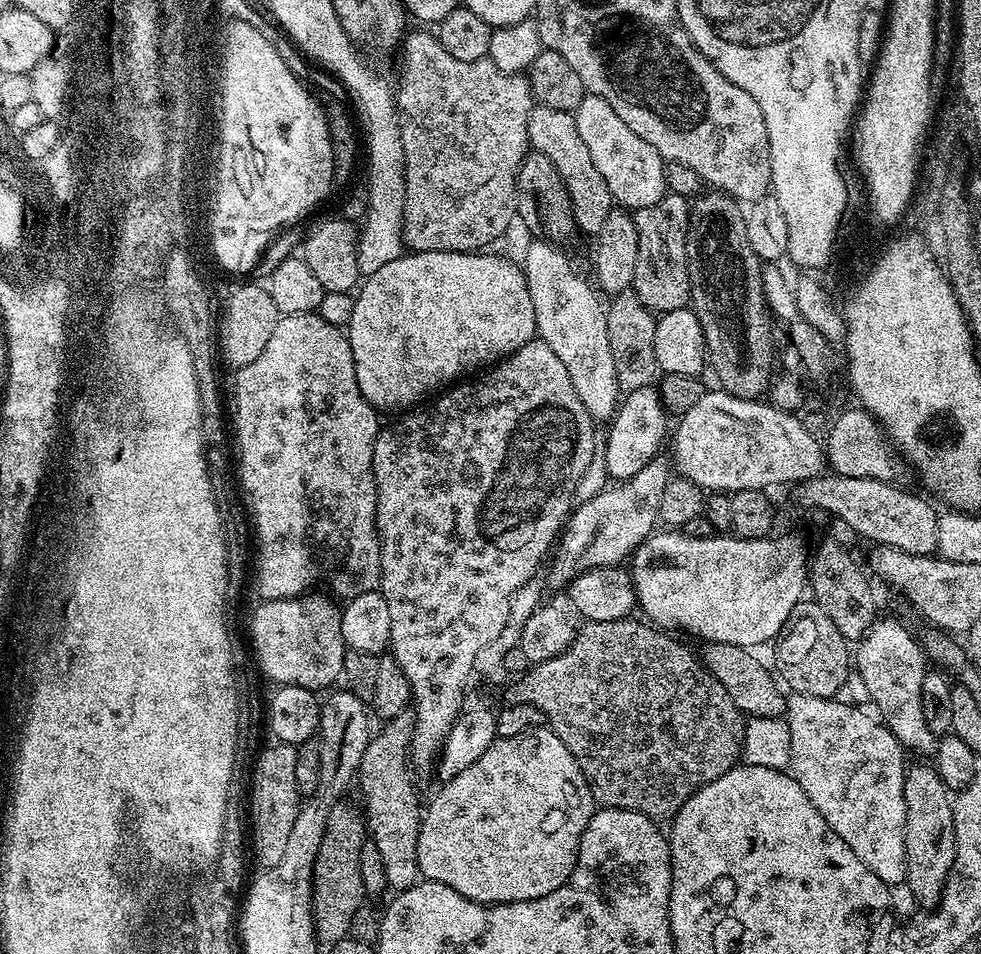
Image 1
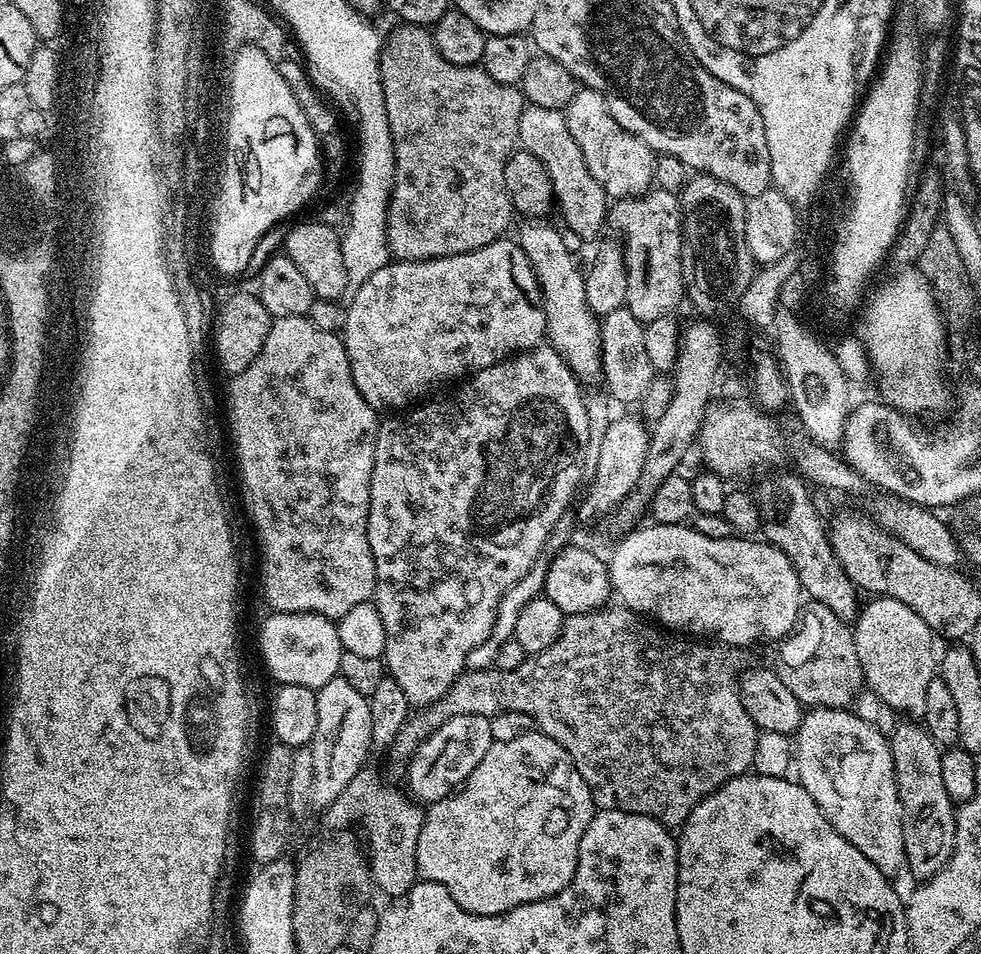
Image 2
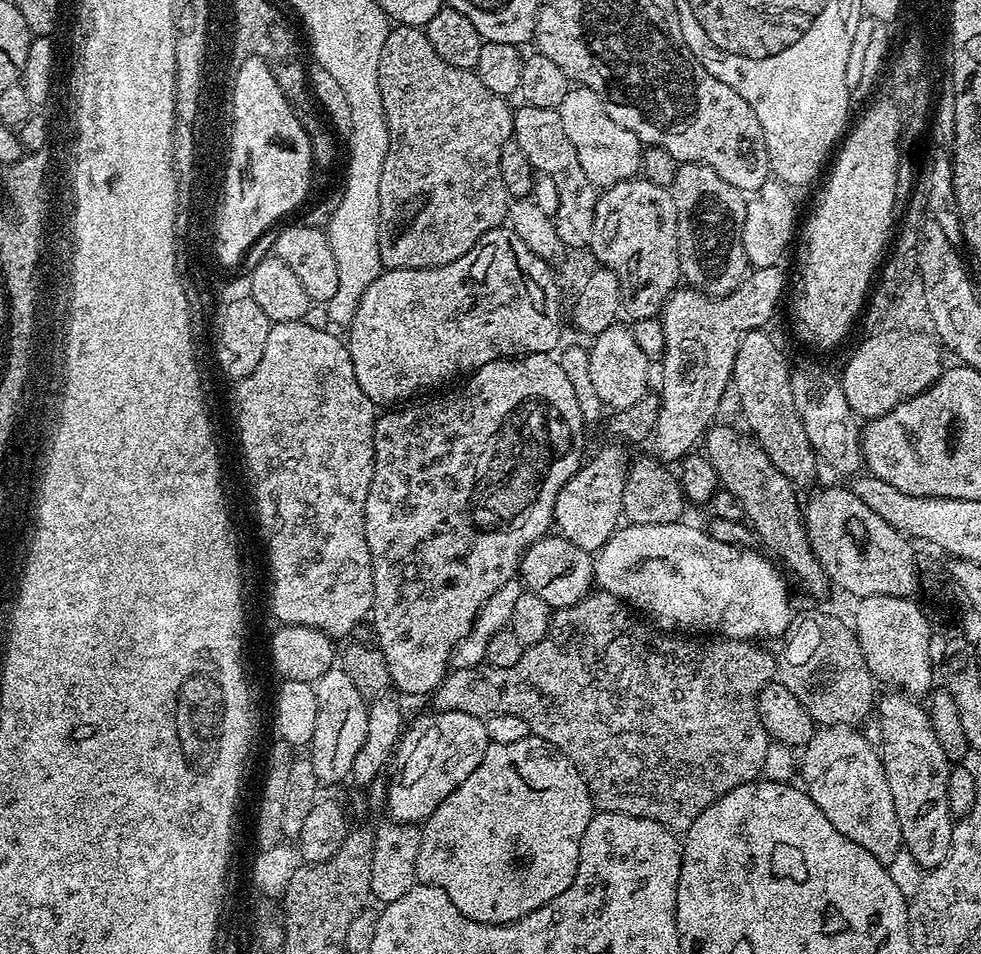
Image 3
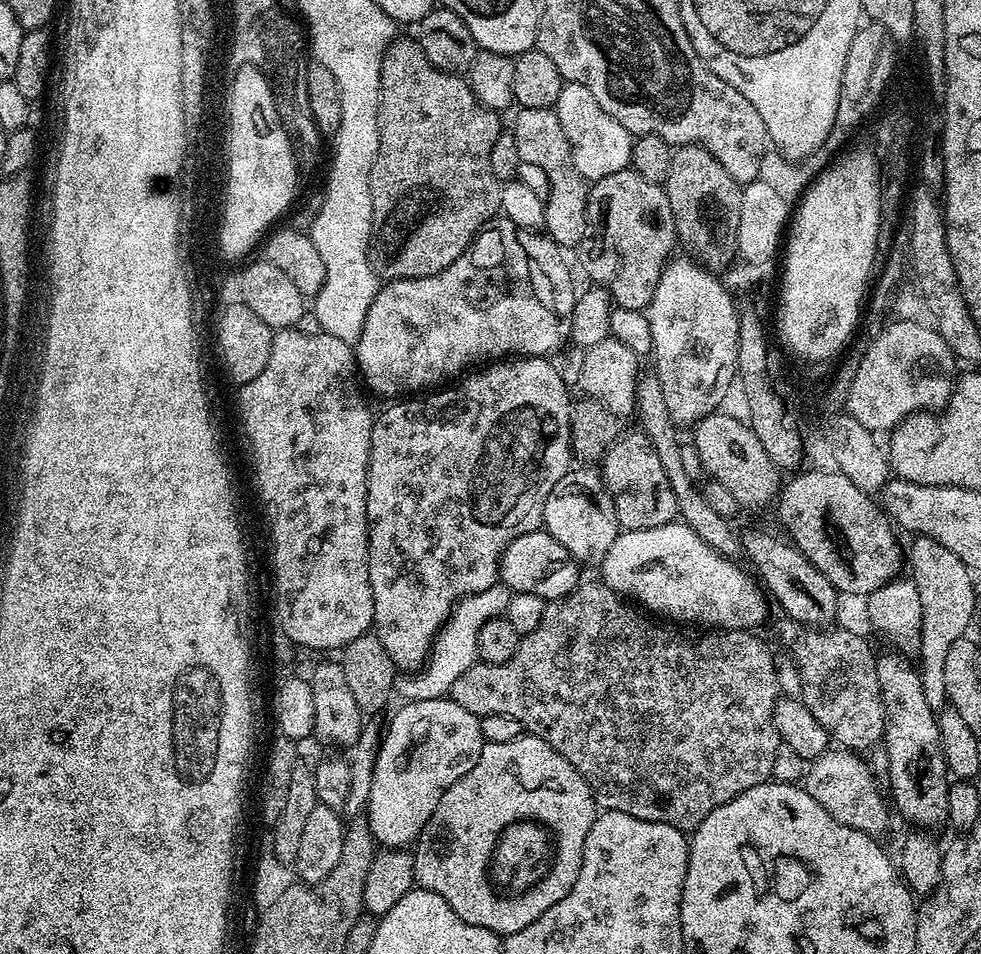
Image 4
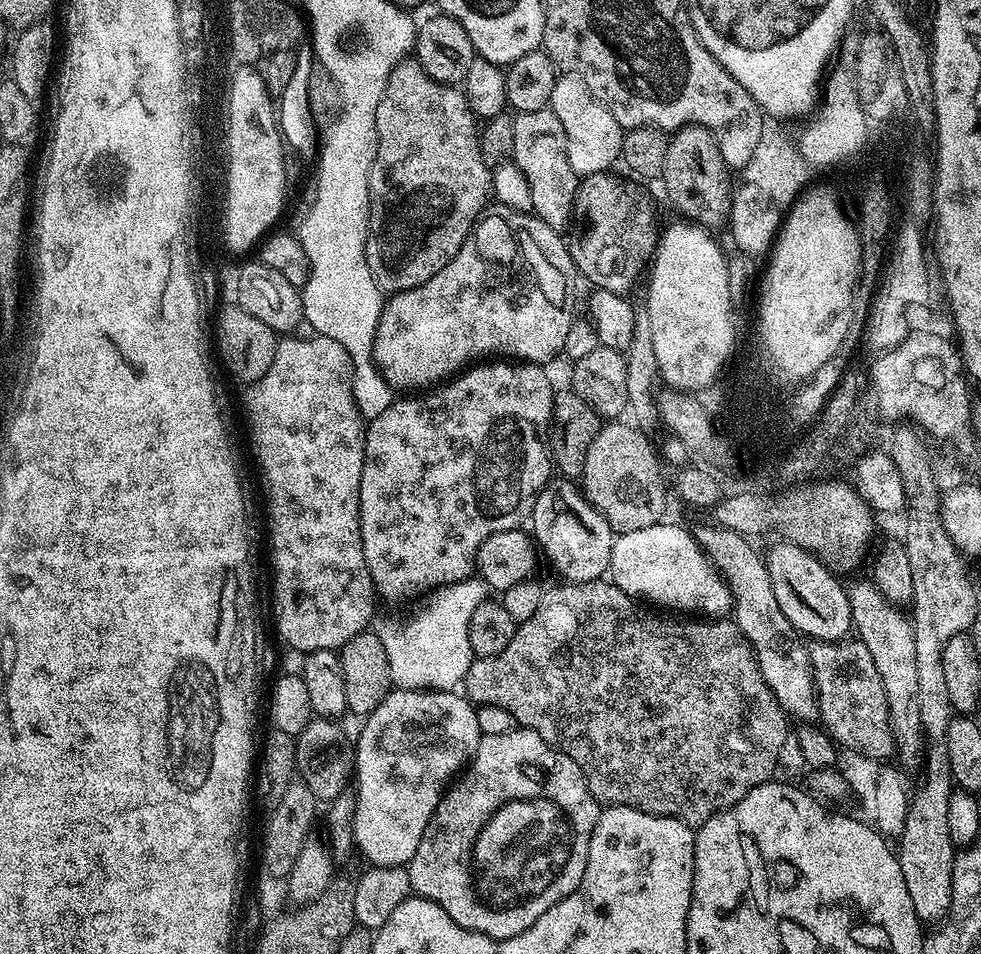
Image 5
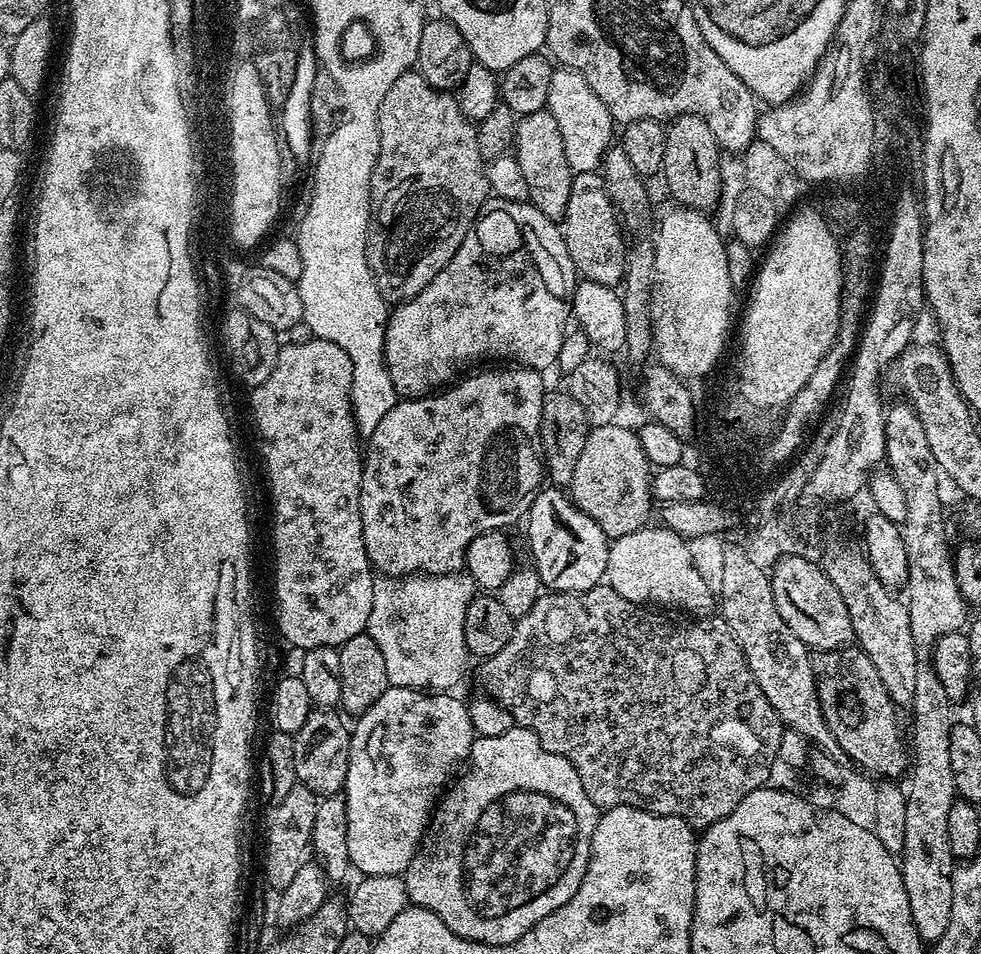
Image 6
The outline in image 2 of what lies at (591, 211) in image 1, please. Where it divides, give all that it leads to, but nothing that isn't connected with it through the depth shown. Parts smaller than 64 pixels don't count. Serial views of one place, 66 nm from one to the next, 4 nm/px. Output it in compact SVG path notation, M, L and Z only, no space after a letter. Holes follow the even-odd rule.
M525 103L522 118L518 118L518 144L523 151L534 154L542 166L546 166L555 207L558 212L560 208L560 216L564 219L563 227L580 240L599 241L600 231L606 228L610 198L602 186L598 186L594 174L590 174L590 166L586 166L586 158L582 158L578 142L574 142L574 137L570 135L570 126L566 126L563 111Z

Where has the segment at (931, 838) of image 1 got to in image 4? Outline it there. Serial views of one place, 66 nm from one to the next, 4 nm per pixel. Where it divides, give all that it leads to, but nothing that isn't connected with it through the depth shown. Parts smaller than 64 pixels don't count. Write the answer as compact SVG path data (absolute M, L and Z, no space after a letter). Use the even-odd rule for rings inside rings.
M890 650L894 652L888 652L877 655L876 657L876 669L878 670L878 682L880 683L880 701L884 704L884 738L882 741L882 749L884 748L884 756L888 759L888 784L892 787L892 796L890 792L890 800L896 808L905 816L906 819L920 830L933 830L939 824L943 825L948 818L948 811L946 810L946 794L948 793L948 786L950 783L950 773L948 771L948 763L946 758L942 754L942 742L940 741L940 735L938 734L938 722L936 721L937 713L932 709L930 704L926 702L926 694L922 694L922 682L920 681L920 673L915 667L912 668L899 656L899 651Z

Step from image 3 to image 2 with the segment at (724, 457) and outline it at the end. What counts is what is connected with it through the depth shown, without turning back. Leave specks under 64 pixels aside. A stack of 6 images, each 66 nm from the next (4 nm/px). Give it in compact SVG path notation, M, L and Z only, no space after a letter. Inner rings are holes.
M773 471L765 475L757 488L754 488L756 505L760 511L760 532L767 543L790 558L794 570L798 574L798 582L809 601L826 606L838 614L845 622L855 621L858 613L858 589L844 570L840 568L838 558L828 540L826 524L820 521L816 513L816 504L808 493L809 485L795 471Z

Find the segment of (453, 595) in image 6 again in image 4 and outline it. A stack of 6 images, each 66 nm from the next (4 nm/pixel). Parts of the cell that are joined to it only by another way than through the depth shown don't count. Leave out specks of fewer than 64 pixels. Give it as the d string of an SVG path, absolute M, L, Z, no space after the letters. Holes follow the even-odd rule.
M497 582L492 587L482 590L473 596L466 596L452 610L451 616L443 628L436 633L432 641L432 651L429 652L426 667L423 670L413 671L411 674L400 674L396 678L394 689L397 697L409 700L438 700L447 697L452 691L454 682L470 670L470 666L477 663L476 647L478 634L481 628L494 619L495 616L504 616L508 611L508 603L513 593L503 584Z

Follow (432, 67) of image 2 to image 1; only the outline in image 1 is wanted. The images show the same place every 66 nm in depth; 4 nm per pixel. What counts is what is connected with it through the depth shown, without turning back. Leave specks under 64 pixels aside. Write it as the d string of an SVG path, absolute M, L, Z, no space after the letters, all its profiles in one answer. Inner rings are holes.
M409 31L399 45L400 81L394 84L396 110L400 114L400 133L404 151L404 213L402 214L402 234L405 249L414 252L479 252L487 249L508 227L512 219L517 219L516 211L516 175L522 166L525 156L530 151L528 143L528 116L534 107L532 87L528 85L527 75L518 72L507 72L494 66L490 59L462 62L453 58L440 44L431 31Z

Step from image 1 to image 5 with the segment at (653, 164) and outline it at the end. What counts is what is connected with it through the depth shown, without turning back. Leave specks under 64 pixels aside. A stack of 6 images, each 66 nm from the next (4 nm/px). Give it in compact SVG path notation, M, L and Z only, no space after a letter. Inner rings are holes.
M571 74L557 75L548 107L554 118L562 122L562 130L566 130L566 154L570 154L570 166L574 166L577 177L609 171L613 167L611 164L621 159L625 129L621 128L614 114L594 98L590 86L586 86L582 78Z

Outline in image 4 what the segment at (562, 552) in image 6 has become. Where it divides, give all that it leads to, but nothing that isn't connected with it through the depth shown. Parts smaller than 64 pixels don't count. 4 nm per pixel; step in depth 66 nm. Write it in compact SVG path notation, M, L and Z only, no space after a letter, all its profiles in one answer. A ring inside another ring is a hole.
M576 466L567 472L546 498L542 528L566 546L581 565L599 565L618 535L614 502L604 487L601 473L592 466Z

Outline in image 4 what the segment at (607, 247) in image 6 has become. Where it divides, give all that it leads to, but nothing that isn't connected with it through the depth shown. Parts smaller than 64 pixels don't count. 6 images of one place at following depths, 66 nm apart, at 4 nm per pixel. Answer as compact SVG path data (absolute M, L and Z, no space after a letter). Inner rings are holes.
M626 167L620 172L610 174L606 178L595 181L588 189L588 226L584 234L584 239L578 245L578 253L580 252L580 264L584 267L584 272L589 276L593 285L606 288L611 294L613 301L619 307L626 310L634 310L635 312L647 309L654 294L656 283L659 281L659 276L664 270L664 265L670 260L673 255L672 247L677 247L678 237L676 234L676 223L674 222L674 214L670 210L670 198L666 198L664 193L663 183L647 181L642 174L633 171L631 167Z

